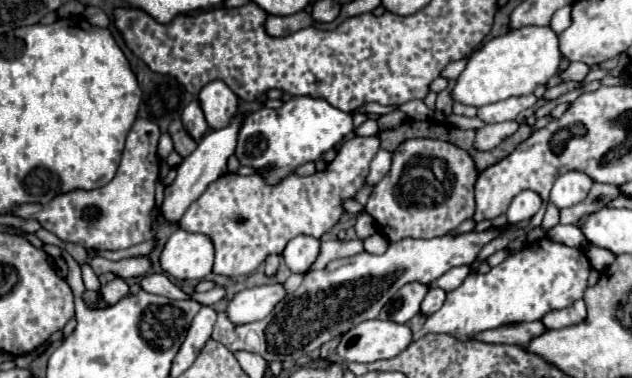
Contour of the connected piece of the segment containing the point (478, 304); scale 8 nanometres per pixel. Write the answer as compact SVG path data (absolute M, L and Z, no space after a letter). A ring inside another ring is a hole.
M543 237L507 257L489 273L469 273L461 287L447 293L443 307L427 317L423 329L413 335L413 341L427 333L447 333L467 341L485 329L541 319L547 311L563 309L575 299L581 299L587 289L589 271L591 263L581 249Z

